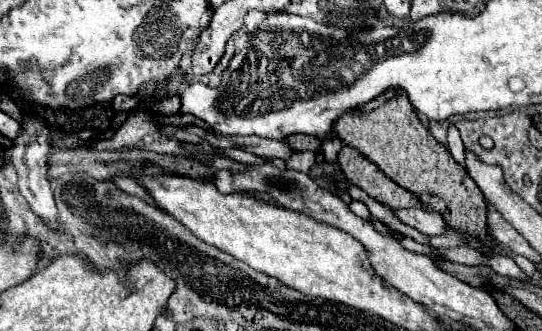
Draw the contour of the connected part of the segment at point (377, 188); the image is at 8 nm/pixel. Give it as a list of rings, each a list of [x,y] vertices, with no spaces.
[[[343,145],[343,149],[339,151],[339,163],[343,173],[353,185],[361,187],[367,195],[387,205],[389,209],[395,211],[395,209],[409,209],[421,205],[417,195],[405,191],[395,181],[391,181],[385,173],[381,173],[381,169],[373,161],[369,161],[357,149]]]

